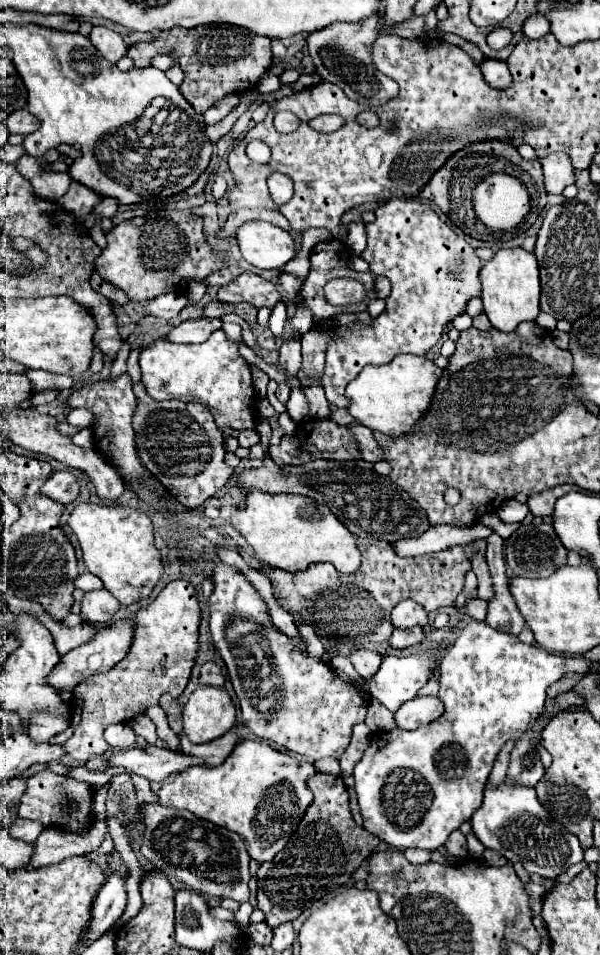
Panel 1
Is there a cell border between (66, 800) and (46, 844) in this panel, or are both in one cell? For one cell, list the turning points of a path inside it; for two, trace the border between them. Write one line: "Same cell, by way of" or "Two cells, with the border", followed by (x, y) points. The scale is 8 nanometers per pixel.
Two cells, with the border (44, 828), (58, 828), (64, 830), (64, 832), (85, 836), (95, 819)

